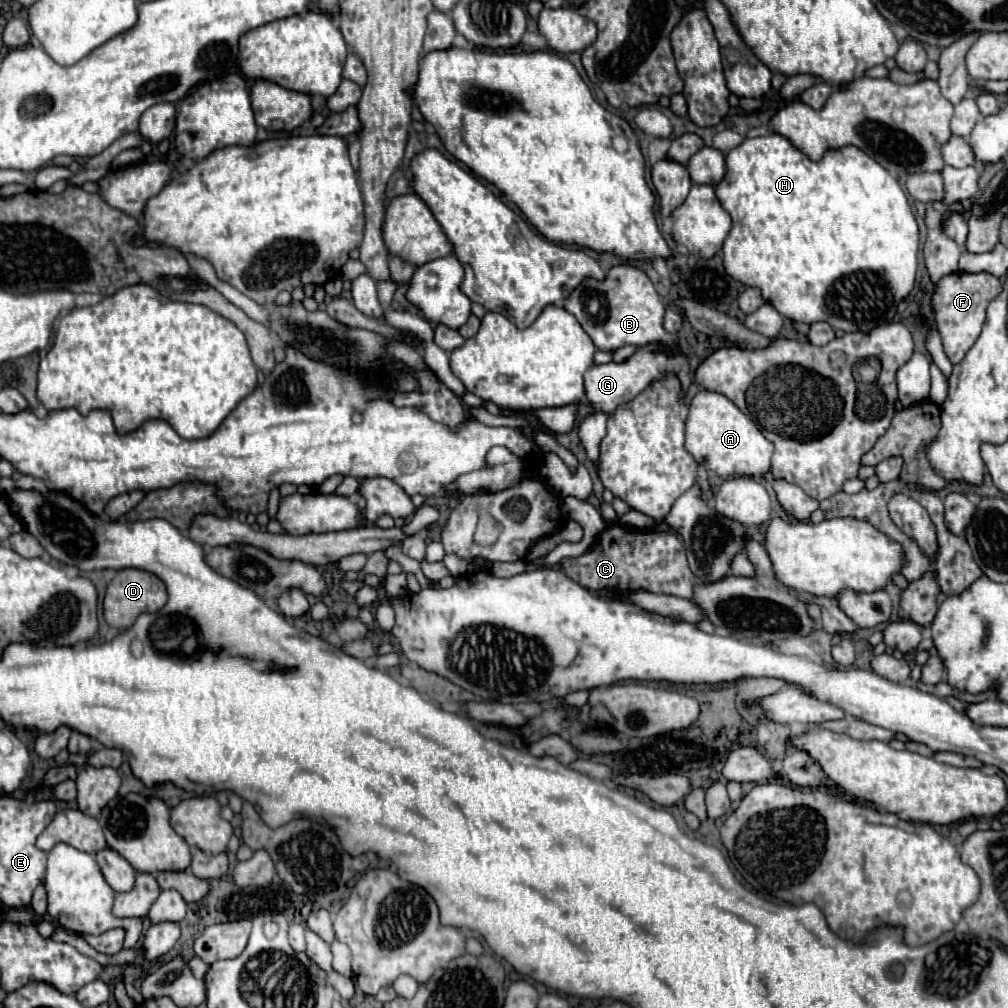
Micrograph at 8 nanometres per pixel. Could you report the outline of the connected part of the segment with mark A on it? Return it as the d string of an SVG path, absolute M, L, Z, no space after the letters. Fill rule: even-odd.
M698 391L690 401L686 419L686 451L708 471L718 477L748 475L760 479L770 471L774 445L760 433L760 429L722 393Z

